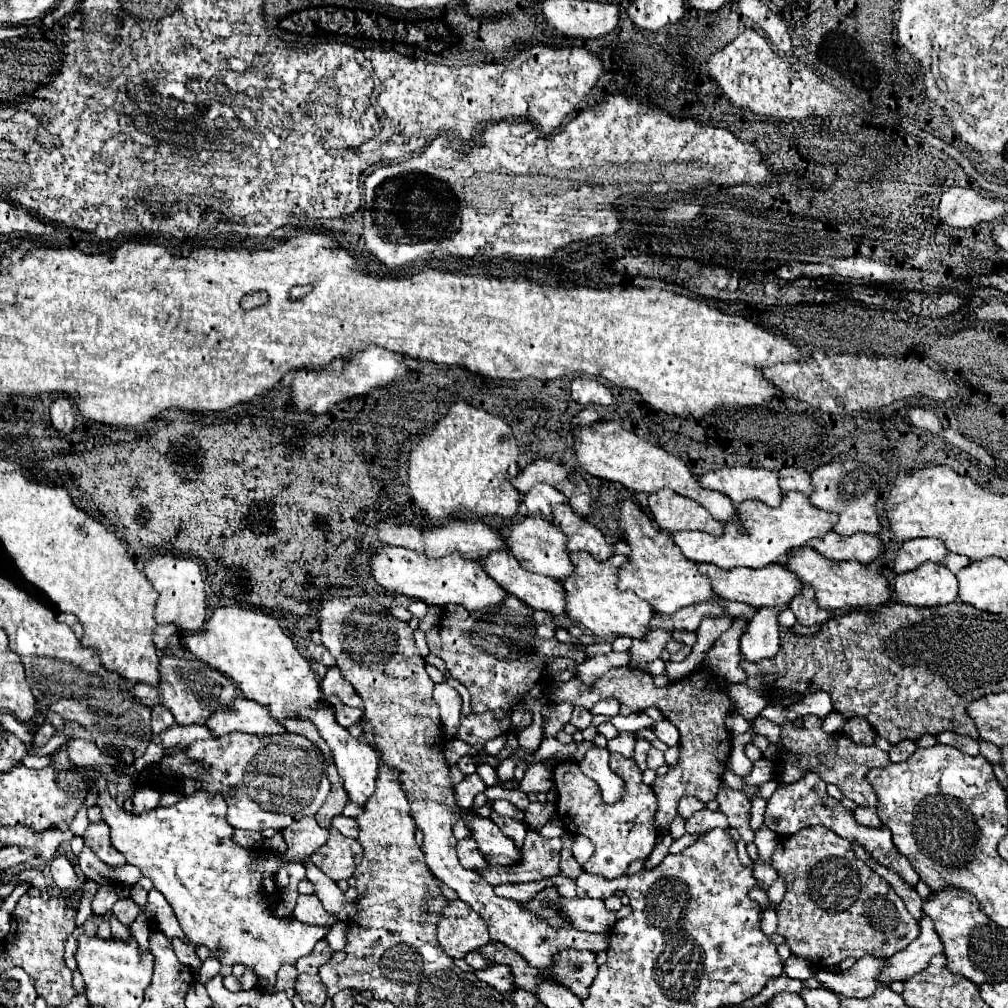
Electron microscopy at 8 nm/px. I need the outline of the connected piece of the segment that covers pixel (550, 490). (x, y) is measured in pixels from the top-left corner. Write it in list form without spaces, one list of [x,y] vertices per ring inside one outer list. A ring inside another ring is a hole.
[[[535,485],[535,489],[531,489],[531,493],[523,495],[523,505],[527,507],[529,515],[545,515],[545,517],[553,517],[553,507],[559,503],[567,503],[567,497],[557,491],[551,485]]]

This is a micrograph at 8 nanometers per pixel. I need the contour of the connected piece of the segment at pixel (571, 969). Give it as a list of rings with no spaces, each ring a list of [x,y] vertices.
[[[561,949],[553,957],[553,965],[547,971],[547,981],[559,983],[571,989],[581,999],[587,999],[589,985],[597,975],[597,963],[593,951]]]

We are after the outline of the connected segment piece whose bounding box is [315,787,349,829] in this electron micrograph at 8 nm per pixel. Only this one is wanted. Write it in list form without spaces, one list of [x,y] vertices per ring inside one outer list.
[[[341,787],[341,789],[333,789],[329,791],[327,801],[325,805],[319,809],[319,813],[315,815],[315,819],[319,821],[321,827],[327,827],[329,829],[329,819],[335,817],[335,815],[341,815],[343,813],[343,807],[349,803],[349,797],[347,797],[347,791]]]

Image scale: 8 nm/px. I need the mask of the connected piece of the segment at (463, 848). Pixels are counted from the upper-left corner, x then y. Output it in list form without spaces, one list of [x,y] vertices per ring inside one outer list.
[[[459,841],[457,843],[457,857],[465,869],[477,869],[477,867],[487,865],[475,843],[461,843]]]

